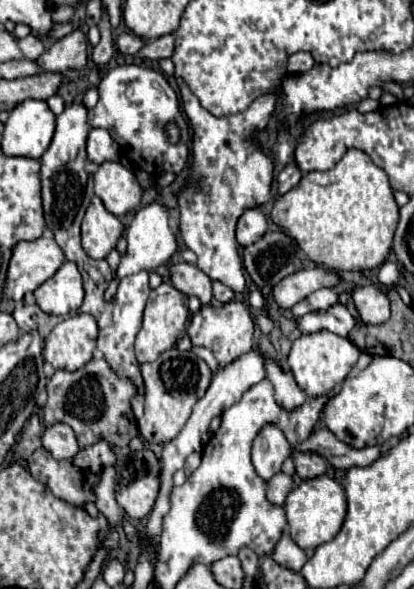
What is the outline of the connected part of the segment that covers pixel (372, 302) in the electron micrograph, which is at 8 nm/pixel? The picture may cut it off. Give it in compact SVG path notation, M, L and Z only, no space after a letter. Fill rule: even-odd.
M361 286L351 296L365 324L383 324L389 320L389 298L377 286Z

